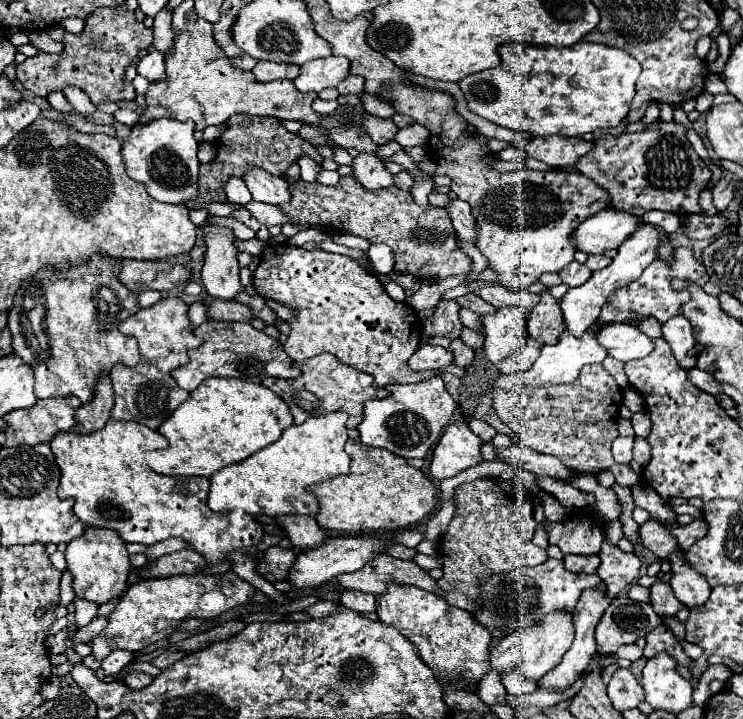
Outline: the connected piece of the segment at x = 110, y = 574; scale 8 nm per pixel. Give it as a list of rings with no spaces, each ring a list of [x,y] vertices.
[[[86,527],[86,533],[82,537],[68,543],[66,563],[68,563],[70,573],[74,575],[76,597],[102,605],[114,597],[120,597],[128,589],[126,579],[128,579],[128,573],[132,567],[130,567],[126,543],[112,529]]]

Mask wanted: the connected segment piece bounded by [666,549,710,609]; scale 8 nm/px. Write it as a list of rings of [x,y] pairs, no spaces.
[[[674,551],[666,559],[672,567],[672,579],[670,585],[674,589],[674,595],[688,607],[704,605],[710,597],[710,585],[708,581],[686,561],[684,551]]]

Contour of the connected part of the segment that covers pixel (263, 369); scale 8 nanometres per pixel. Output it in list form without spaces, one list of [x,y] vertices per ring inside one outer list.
[[[208,319],[194,329],[194,335],[202,337],[202,345],[190,351],[190,363],[172,371],[178,387],[194,391],[208,377],[238,377],[252,383],[262,383],[266,377],[292,379],[300,377],[298,369],[292,369],[292,359],[280,347],[280,343],[268,337],[264,331],[254,329],[250,323],[230,323]]]

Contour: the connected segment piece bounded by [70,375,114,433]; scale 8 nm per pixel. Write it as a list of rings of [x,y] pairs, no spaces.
[[[100,375],[94,387],[94,397],[92,401],[80,405],[76,409],[76,427],[70,431],[76,433],[92,433],[104,427],[110,419],[110,411],[114,407],[114,391],[112,391],[112,381],[108,375]]]

